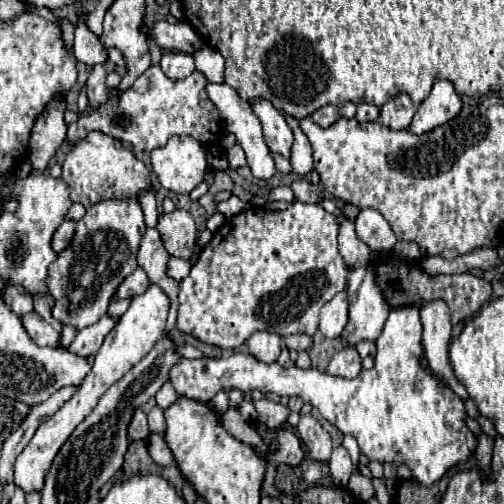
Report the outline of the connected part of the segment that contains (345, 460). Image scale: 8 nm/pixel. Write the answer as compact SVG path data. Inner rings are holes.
M343 446L333 450L333 456L329 460L329 470L331 470L333 484L339 486L339 488L345 488L347 482L349 482L353 466L351 466L351 458L349 458L349 454L347 454L347 450Z

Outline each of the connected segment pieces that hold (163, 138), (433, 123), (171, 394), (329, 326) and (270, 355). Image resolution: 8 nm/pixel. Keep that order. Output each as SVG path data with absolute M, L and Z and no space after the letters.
M149 66L129 90L121 92L119 96L111 96L105 104L97 110L81 114L77 122L67 126L67 142L77 144L81 142L91 130L101 130L117 140L129 142L135 150L151 152L167 144L171 136L193 136L201 144L217 142L221 134L221 120L217 116L217 108L205 96L205 76L201 72L193 72L185 80L171 80L163 74L159 66Z
M437 80L431 94L419 104L409 130L413 134L425 134L433 128L453 120L461 110L461 98L449 80Z
M163 384L161 386L161 390L157 392L157 396L155 396L155 400L157 400L157 406L161 406L163 410L165 408L169 408L171 404L175 404L175 400L177 400L177 392L175 392L175 388L173 388L173 384Z
M341 290L319 312L319 330L327 338L339 338L347 324L347 292Z
M255 332L247 340L247 348L249 348L249 354L255 356L257 360L271 364L277 360L281 352L281 336L269 334L269 332Z

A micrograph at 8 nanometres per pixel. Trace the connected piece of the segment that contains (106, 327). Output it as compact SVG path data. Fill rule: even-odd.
M103 316L97 324L77 332L75 340L71 342L71 346L67 348L69 352L81 356L81 358L89 358L89 356L95 356L97 350L101 348L103 344L103 338L109 334L109 330L115 326L115 320L111 320L109 316Z

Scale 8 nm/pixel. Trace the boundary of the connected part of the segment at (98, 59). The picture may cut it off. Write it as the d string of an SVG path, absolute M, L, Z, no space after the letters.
M85 12L79 14L79 22L77 22L77 28L75 28L73 56L87 66L103 64L107 60L107 50L103 48L99 38L85 26Z

